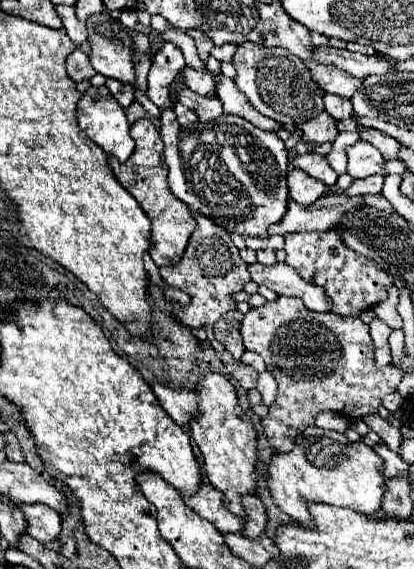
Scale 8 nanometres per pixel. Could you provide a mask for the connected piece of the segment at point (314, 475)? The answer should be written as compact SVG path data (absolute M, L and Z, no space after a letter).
M311 424L295 438L295 448L291 452L275 452L271 456L267 462L267 488L273 502L295 522L309 522L309 512L305 510L307 500L357 512L373 512L381 508L385 492L379 466L381 458L373 448L363 442L349 442L341 432L323 430Z

